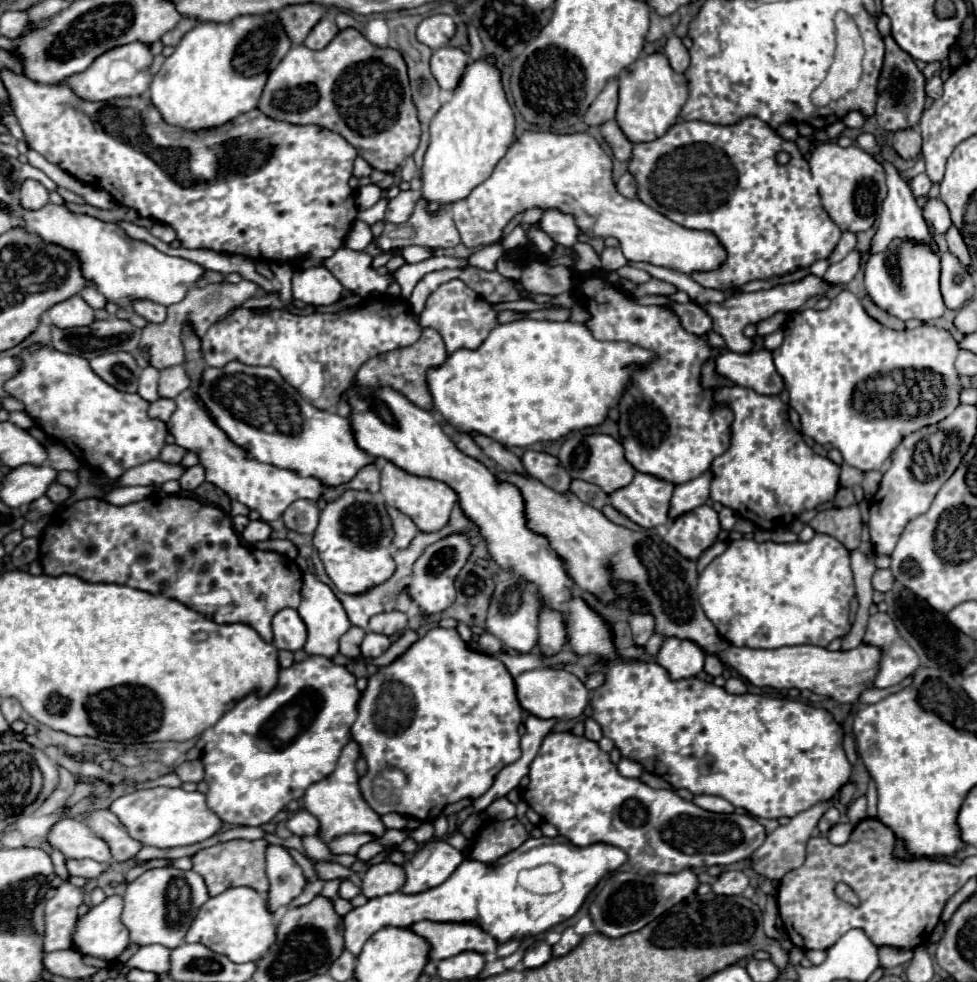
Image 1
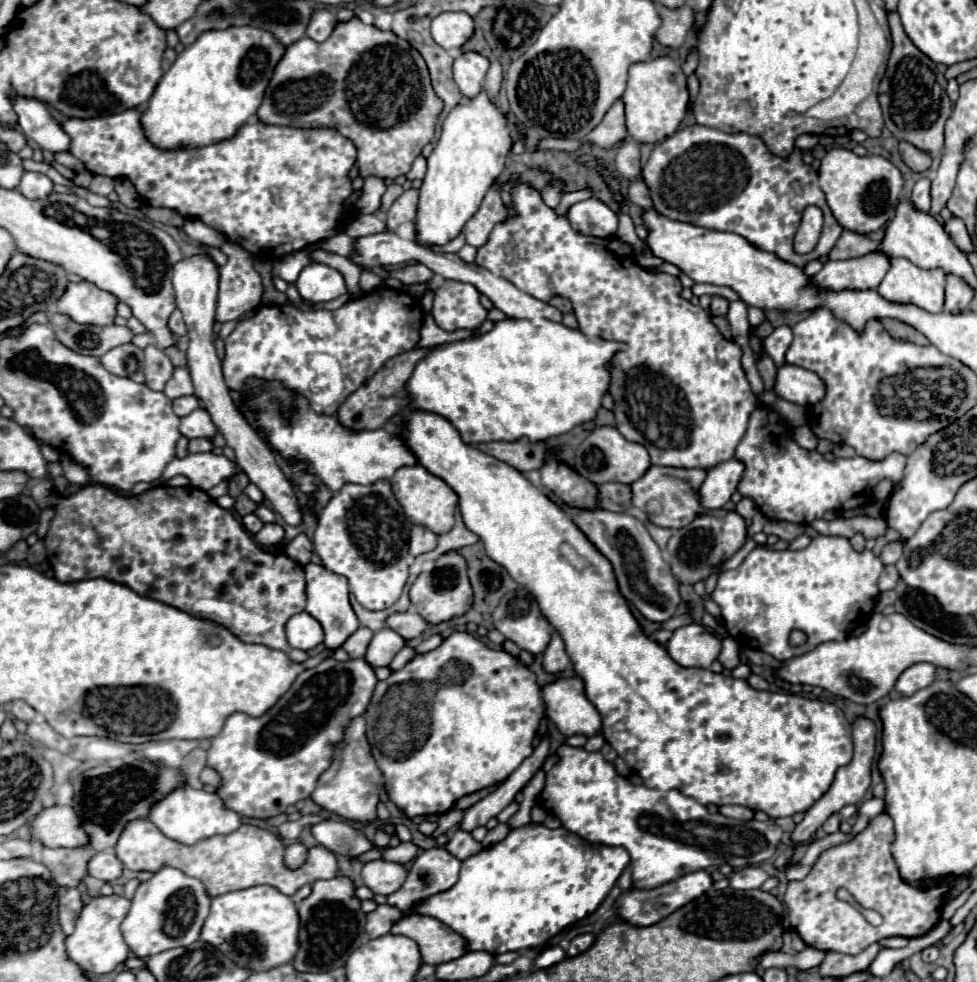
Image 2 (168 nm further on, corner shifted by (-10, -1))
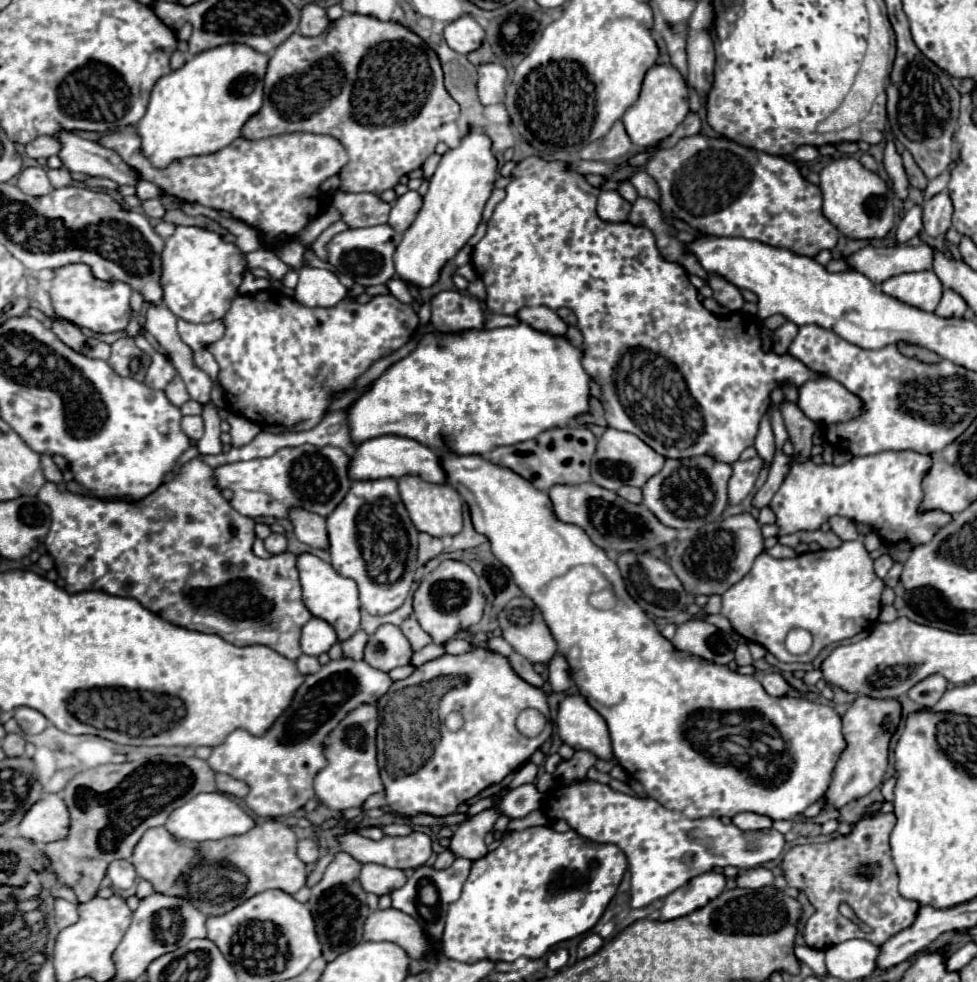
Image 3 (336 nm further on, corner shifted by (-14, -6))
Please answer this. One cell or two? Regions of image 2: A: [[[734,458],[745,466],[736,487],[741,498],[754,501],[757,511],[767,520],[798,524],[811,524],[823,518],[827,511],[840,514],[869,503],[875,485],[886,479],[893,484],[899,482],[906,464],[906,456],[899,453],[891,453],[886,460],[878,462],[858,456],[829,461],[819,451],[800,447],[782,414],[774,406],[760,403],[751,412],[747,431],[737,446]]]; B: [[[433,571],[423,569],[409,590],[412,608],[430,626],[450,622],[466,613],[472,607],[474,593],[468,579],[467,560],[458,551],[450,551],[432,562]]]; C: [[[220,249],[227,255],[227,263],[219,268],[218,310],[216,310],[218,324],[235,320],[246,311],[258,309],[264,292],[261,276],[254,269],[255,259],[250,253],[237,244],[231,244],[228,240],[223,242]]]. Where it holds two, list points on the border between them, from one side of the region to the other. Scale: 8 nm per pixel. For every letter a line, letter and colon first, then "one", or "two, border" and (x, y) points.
A: one
B: one
C: one

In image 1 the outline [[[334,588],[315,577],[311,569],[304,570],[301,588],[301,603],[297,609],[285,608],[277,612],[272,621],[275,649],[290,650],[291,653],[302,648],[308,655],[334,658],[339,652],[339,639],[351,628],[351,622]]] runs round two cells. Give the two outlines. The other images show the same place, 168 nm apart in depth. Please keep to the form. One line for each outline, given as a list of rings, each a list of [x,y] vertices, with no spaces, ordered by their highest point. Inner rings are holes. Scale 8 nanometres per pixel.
[[[311,569],[304,570],[301,603],[296,612],[299,613],[299,616],[305,622],[307,630],[307,641],[302,649],[311,656],[334,658],[339,652],[339,639],[352,625],[340,600],[335,596],[334,588],[316,578]]]
[[[285,608],[277,612],[272,621],[275,649],[290,650],[291,653],[304,648],[307,641],[305,622],[294,608]]]

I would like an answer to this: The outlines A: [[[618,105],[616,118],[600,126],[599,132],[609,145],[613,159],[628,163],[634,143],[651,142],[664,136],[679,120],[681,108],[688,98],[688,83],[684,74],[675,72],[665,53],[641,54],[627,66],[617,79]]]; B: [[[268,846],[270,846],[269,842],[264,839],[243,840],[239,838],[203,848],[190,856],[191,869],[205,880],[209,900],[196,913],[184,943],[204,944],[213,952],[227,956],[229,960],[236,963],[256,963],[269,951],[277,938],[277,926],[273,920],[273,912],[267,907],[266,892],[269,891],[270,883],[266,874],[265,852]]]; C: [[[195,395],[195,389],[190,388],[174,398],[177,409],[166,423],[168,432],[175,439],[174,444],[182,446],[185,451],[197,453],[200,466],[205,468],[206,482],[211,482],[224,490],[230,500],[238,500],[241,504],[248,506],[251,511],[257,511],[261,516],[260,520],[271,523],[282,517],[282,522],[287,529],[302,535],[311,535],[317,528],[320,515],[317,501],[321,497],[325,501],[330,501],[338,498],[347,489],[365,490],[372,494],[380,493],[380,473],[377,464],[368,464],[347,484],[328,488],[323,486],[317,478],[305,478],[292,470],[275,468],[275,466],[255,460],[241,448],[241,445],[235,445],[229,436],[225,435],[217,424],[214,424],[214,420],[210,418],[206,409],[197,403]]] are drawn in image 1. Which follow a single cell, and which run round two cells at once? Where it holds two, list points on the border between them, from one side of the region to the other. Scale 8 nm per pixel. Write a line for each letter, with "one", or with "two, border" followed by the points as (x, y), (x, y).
A: two, border (614, 118), (618, 127), (633, 143)
B: two, border (265, 894), (248, 886), (234, 886), (209, 897)
C: two, border (316, 501), (306, 498), (295, 499), (282, 512), (282, 516)

